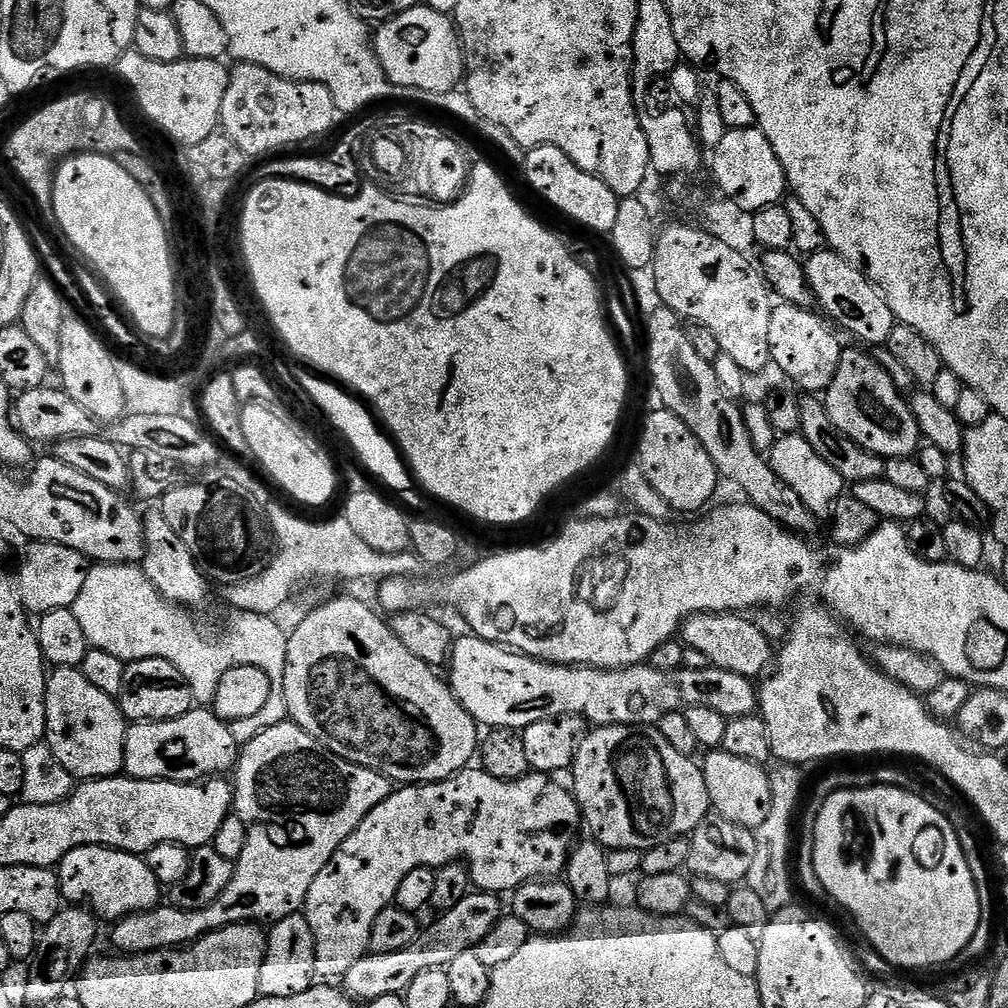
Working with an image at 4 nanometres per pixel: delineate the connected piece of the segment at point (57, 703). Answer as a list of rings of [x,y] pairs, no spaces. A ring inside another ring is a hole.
[[[58,668],[49,675],[44,735],[50,750],[54,750],[54,758],[77,781],[107,780],[124,772],[124,743],[129,727],[117,697],[102,694],[79,668]]]

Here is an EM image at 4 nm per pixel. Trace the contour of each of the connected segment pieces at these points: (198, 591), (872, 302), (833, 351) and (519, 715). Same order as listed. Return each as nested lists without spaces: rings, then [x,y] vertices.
[[[153,510],[147,513],[145,511],[142,519],[146,541],[142,567],[146,578],[173,604],[183,606],[188,610],[196,610],[199,604],[204,604],[208,600],[210,581],[207,575],[197,564],[194,554],[190,554],[186,542],[182,542],[182,538],[174,534],[174,529],[170,527],[170,522],[166,522],[163,512]]]
[[[825,250],[807,257],[804,273],[815,296],[815,303],[829,321],[841,329],[844,327],[850,335],[865,340],[871,346],[887,345],[890,330],[898,321],[890,306],[886,306],[882,293],[865,278],[860,269],[843,260],[838,253]]]
[[[780,302],[770,314],[770,354],[771,363],[780,367],[780,372],[788,380],[797,384],[795,387],[804,394],[824,394],[834,382],[838,374],[838,362],[842,351],[842,343],[836,337],[837,329],[819,311],[811,308]]]
[[[471,634],[457,639],[452,646],[450,663],[446,668],[446,679],[458,702],[469,712],[477,725],[485,729],[510,728],[523,730],[534,722],[542,722],[559,716],[580,716],[589,725],[607,726],[626,724],[629,726],[656,726],[660,719],[683,708],[706,706],[727,716],[751,716],[758,708],[758,688],[749,677],[739,676],[721,668],[679,668],[673,672],[654,670],[647,666],[635,668],[590,668],[567,664],[547,664],[502,644],[492,644]]]

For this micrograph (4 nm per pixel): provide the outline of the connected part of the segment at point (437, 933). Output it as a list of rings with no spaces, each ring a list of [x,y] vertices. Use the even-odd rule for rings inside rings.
[[[469,891],[468,896],[458,902],[458,906],[439,913],[435,917],[437,920],[429,928],[427,925],[418,934],[418,938],[414,938],[414,942],[406,946],[406,950],[394,950],[394,954],[372,952],[362,957],[342,977],[344,991],[356,1002],[386,998],[386,994],[399,996],[407,992],[410,982],[414,982],[418,974],[435,968],[446,969],[458,955],[475,949],[478,942],[482,942],[482,938],[486,938],[486,934],[490,934],[490,930],[494,930],[494,926],[499,922],[502,915],[500,900],[499,895],[491,892]]]

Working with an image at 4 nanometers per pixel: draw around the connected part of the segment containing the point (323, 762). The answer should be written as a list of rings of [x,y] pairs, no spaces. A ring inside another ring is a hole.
[[[291,722],[283,724],[275,724],[266,730],[259,732],[254,739],[247,741],[243,745],[242,751],[239,753],[238,759],[234,765],[234,814],[238,818],[242,818],[242,822],[246,822],[246,850],[242,850],[242,854],[234,861],[236,869],[230,878],[230,886],[226,886],[226,890],[222,890],[222,894],[218,894],[218,898],[214,898],[214,902],[210,902],[210,906],[206,906],[202,910],[190,910],[183,912],[171,906],[157,906],[146,910],[145,912],[135,912],[129,916],[124,916],[121,920],[115,921],[111,925],[112,928],[112,944],[117,953],[127,954],[129,956],[140,956],[143,952],[158,952],[161,950],[180,950],[185,946],[191,945],[193,942],[201,940],[203,936],[208,936],[212,932],[216,932],[219,928],[225,928],[231,924],[250,924],[253,922],[275,922],[286,918],[290,914],[301,911],[306,902],[306,894],[310,894],[310,886],[314,886],[314,878],[318,878],[318,874],[322,874],[322,866],[326,866],[326,862],[330,862],[330,858],[338,850],[338,846],[342,846],[342,842],[346,842],[346,838],[350,838],[350,834],[354,834],[354,830],[362,822],[362,818],[366,818],[366,814],[370,814],[370,810],[374,810],[374,806],[378,806],[384,799],[394,790],[393,781],[386,779],[382,774],[378,774],[369,768],[363,768],[357,764],[346,762],[342,758],[338,758],[330,750],[323,748],[314,738],[310,738],[310,734],[306,734],[306,730],[302,730],[298,725]]]

